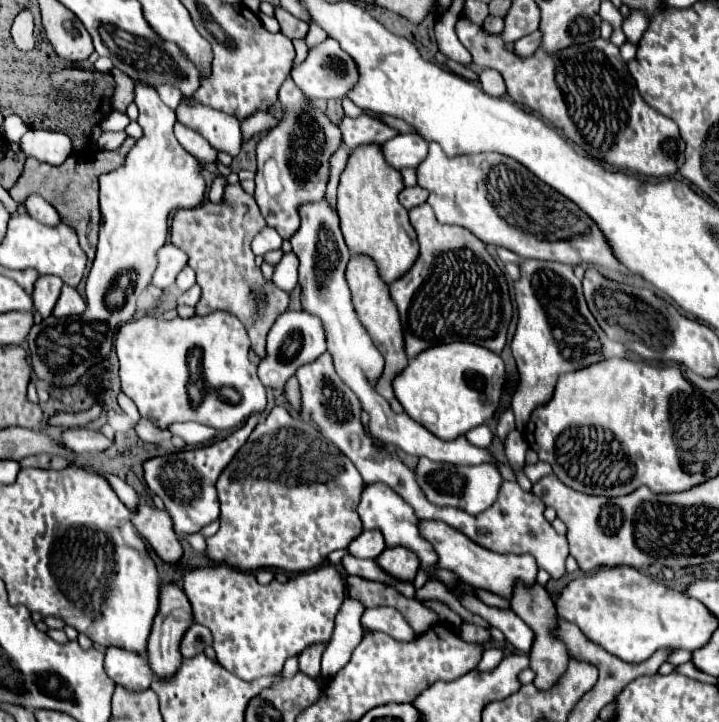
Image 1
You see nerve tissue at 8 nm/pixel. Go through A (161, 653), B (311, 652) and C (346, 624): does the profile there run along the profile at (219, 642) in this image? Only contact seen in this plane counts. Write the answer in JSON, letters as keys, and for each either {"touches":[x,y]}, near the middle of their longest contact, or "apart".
{"A":{"touches":[190,603]},"B":{"touches":[310,644]},"C":{"touches":[334,619]}}

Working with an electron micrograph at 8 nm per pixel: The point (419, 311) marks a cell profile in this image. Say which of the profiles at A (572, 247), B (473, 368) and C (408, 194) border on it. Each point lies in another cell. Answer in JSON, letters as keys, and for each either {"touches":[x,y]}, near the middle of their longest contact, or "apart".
{"A":{"touches":[456,225]},"B":{"touches":[455,341]},"C":{"touches":[416,206]}}

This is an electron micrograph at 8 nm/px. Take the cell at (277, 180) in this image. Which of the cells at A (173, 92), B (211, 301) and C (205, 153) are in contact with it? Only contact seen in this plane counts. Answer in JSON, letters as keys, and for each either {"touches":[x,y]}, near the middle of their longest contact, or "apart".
{"A":"apart","B":{"touches":[259,210]},"C":"apart"}

